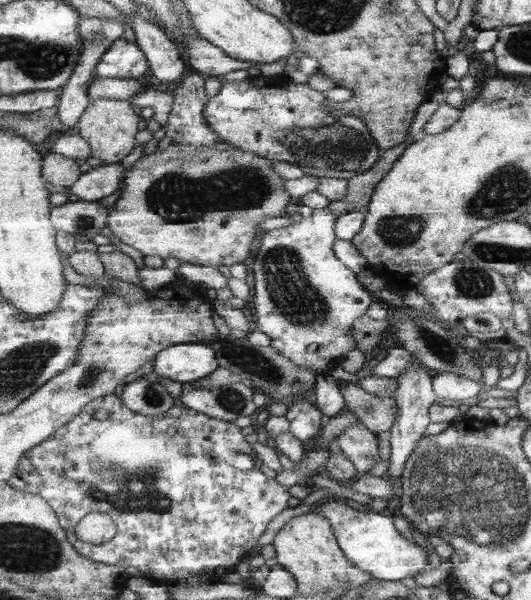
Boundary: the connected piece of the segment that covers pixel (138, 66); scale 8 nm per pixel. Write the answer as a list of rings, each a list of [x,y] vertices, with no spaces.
[[[119,38],[103,55],[96,71],[97,77],[101,78],[142,79],[150,71],[150,63],[137,42],[130,43],[127,39]]]

